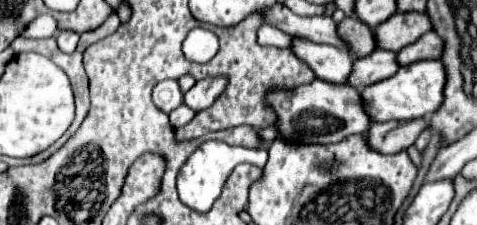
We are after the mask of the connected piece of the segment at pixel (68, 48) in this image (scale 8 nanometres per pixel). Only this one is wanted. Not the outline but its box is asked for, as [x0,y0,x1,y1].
[57,30,79,54]

